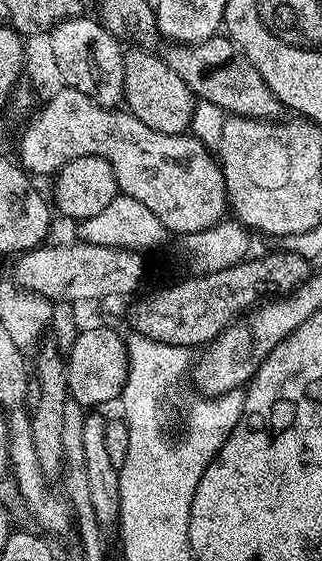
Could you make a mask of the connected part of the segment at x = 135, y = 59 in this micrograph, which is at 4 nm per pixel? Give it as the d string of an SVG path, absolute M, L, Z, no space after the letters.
M131 47L123 54L123 100L126 112L141 119L145 127L173 135L190 130L197 98L189 91L185 79L181 79L181 75L177 75L162 56L154 57L143 47Z

